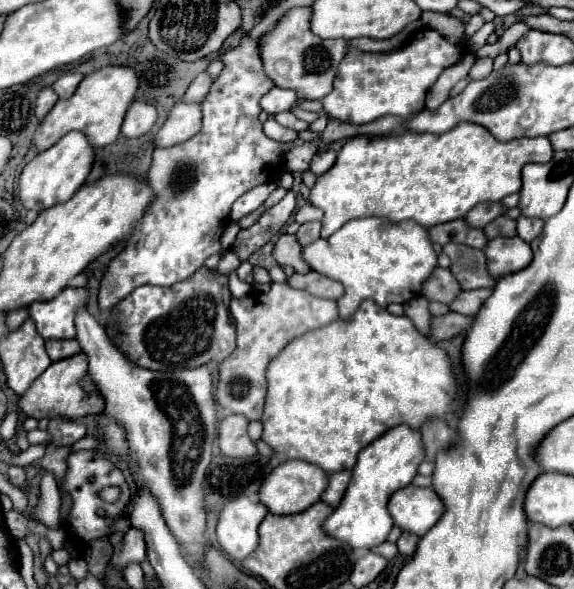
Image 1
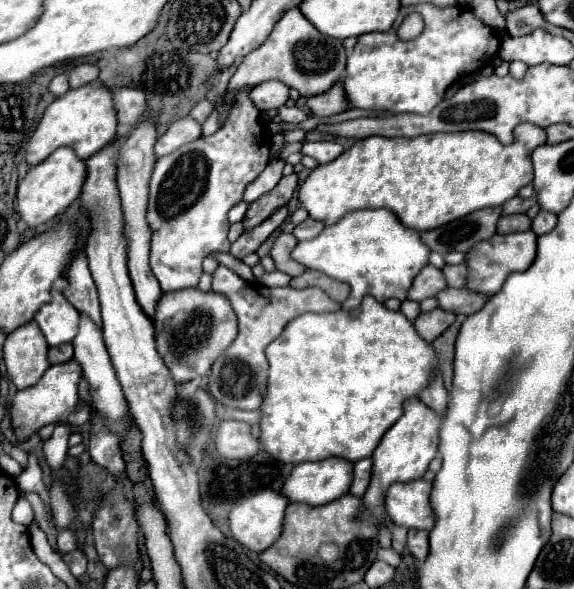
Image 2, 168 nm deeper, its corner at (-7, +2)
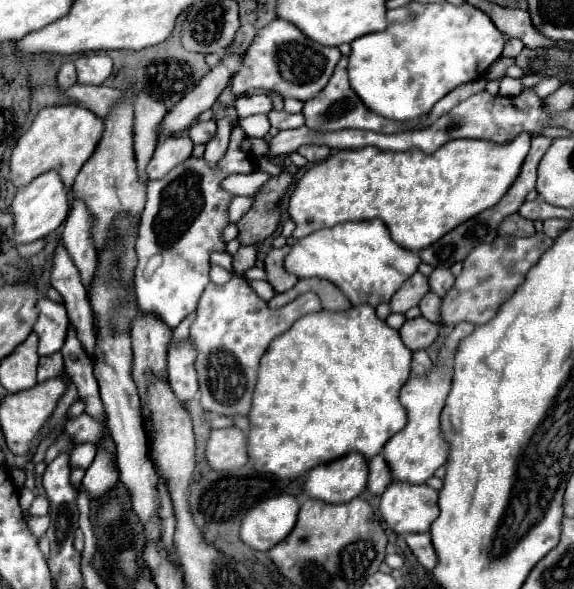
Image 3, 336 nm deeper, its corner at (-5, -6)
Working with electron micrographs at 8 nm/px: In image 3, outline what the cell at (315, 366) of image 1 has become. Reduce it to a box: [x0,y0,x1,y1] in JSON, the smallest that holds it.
[249,304,411,478]

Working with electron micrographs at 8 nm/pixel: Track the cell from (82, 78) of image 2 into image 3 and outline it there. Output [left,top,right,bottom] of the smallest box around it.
[75,54,111,84]

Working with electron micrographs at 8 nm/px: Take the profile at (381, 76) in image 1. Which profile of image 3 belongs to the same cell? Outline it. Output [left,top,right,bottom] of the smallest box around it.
[349,2,507,120]

